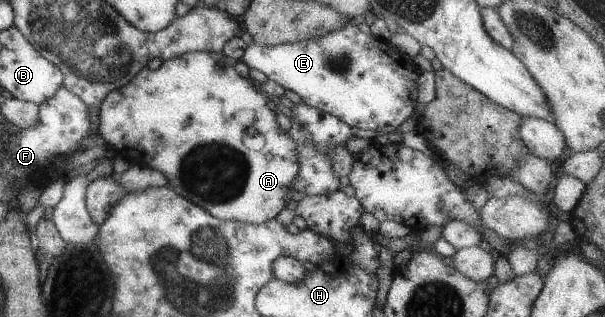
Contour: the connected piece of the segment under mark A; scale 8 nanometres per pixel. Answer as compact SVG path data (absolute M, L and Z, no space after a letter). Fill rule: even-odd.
M193 51L185 52L185 54L181 54L177 58L171 58L171 60L165 60L157 70L149 70L146 66L141 68L127 84L124 84L120 89L108 92L107 96L102 100L98 108L97 134L112 148L122 148L123 158L125 159L129 158L129 154L133 152L133 147L135 146L135 154L137 154L137 162L139 164L163 174L169 187L174 189L184 199L190 200L195 206L203 208L211 216L219 220L235 220L235 222L243 224L259 224L266 220L274 219L291 199L294 192L293 188L291 188L291 182L297 176L299 160L297 160L297 150L295 150L293 140L287 136L287 132L279 128L275 120L276 112L269 108L269 97L259 88L257 83L245 80L243 76L239 76L231 63L232 61L227 59L222 53ZM256 134L263 138L263 146L259 150L250 150L245 146L243 136L255 136Z

